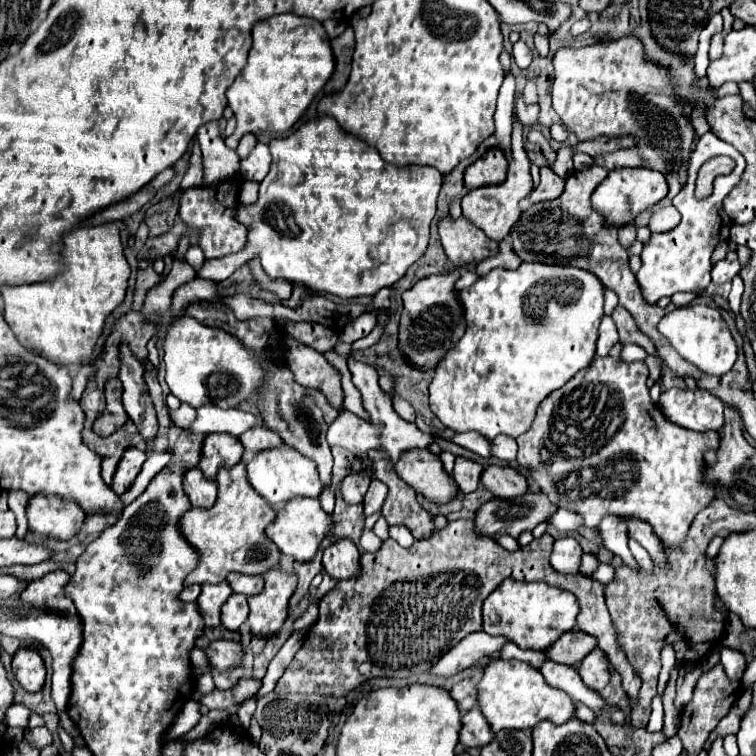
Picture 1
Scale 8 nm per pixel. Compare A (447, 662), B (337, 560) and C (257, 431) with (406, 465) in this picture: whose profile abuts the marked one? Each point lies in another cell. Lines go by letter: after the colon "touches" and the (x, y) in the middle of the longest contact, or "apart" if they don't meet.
A: apart
B: apart
C: apart

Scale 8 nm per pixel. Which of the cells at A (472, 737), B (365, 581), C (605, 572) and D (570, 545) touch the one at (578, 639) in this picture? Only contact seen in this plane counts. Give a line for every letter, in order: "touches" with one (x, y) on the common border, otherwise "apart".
A: apart
B: touches (589, 634)
C: apart
D: apart

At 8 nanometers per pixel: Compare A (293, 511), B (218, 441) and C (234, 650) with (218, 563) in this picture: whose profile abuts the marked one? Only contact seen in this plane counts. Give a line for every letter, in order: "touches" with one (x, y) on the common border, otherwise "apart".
A: touches (268, 536)
B: touches (227, 466)
C: apart

